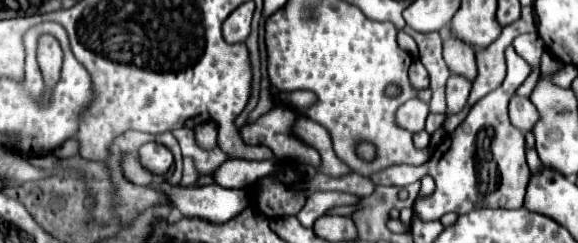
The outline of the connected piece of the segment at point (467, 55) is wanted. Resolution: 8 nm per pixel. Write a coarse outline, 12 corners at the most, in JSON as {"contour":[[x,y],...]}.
{"contour":[[443,33],[443,59],[453,75],[477,77],[475,51]]}

